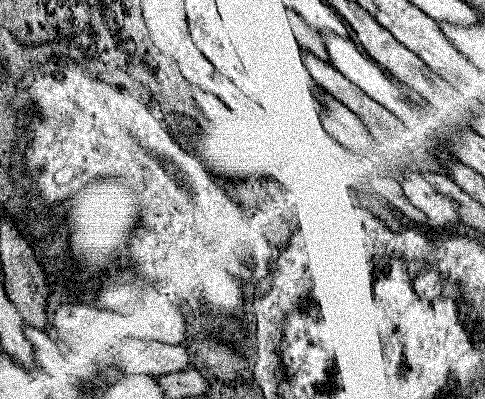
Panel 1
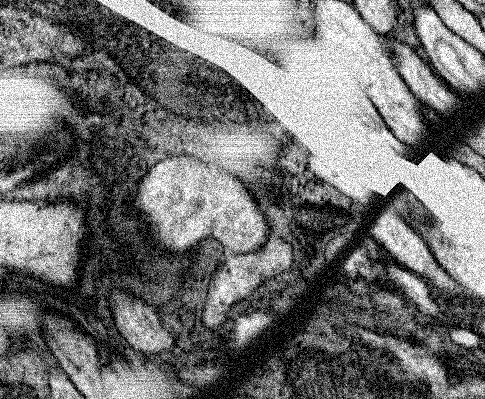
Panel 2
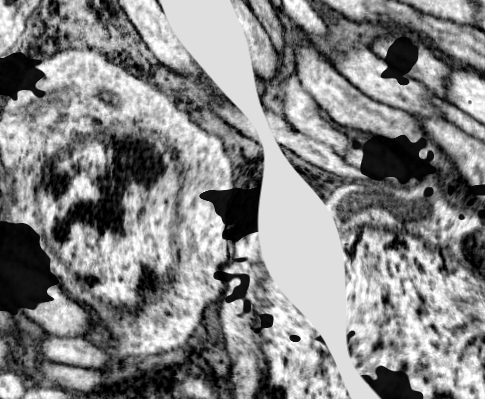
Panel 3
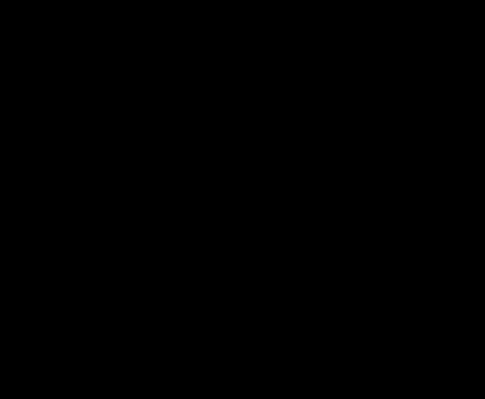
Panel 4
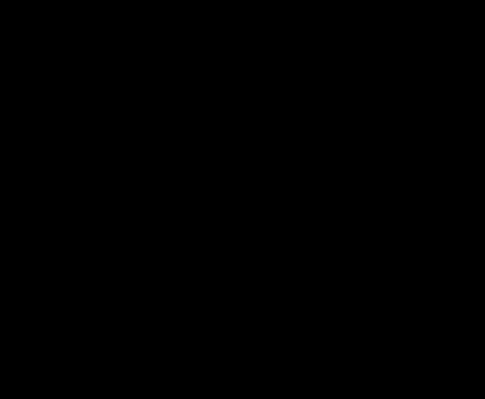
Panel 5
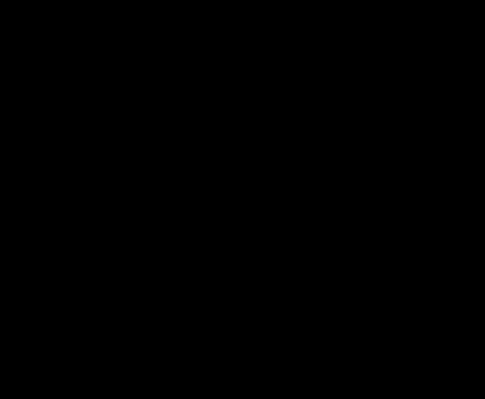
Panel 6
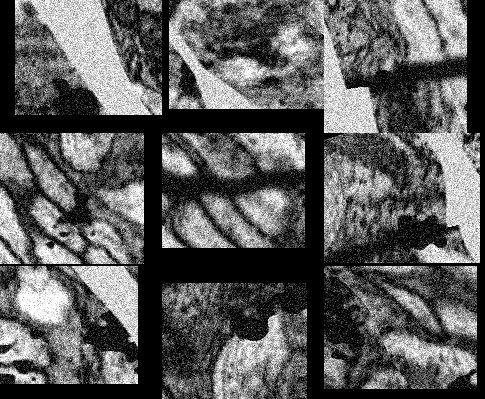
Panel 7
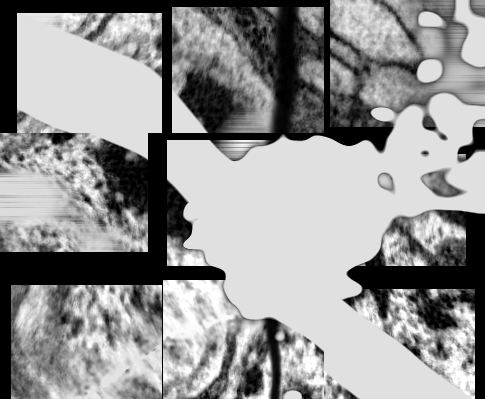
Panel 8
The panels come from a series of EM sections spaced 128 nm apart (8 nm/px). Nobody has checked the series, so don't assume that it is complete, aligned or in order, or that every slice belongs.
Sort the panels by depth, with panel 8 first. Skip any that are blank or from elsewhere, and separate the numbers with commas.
8, 3, 1, 7, 2

